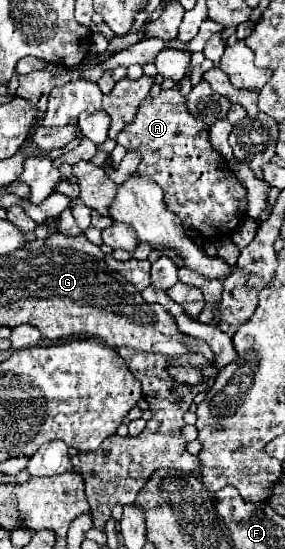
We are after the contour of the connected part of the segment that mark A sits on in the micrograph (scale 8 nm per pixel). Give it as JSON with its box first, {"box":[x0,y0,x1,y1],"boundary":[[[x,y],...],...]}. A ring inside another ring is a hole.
{"box":[117,88,247,240],"boundary":[[[171,88],[171,90],[163,90],[157,98],[145,98],[145,102],[141,102],[141,106],[137,110],[135,120],[129,126],[125,126],[125,130],[121,130],[121,134],[117,136],[117,144],[125,146],[127,152],[141,154],[141,162],[139,162],[135,174],[139,178],[157,182],[165,192],[167,206],[175,214],[179,214],[179,218],[183,220],[183,226],[201,232],[203,238],[207,238],[207,240],[225,238],[247,216],[247,188],[229,170],[227,160],[211,148],[209,126],[205,122],[201,122],[199,118],[193,118],[187,112],[179,90]]]}

